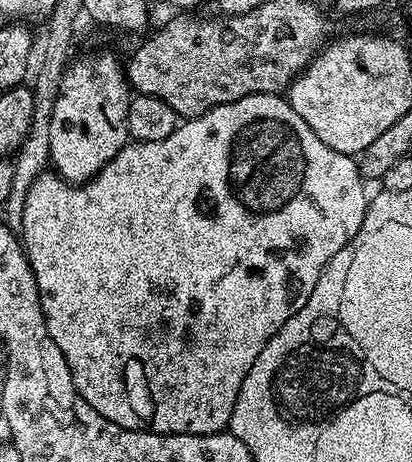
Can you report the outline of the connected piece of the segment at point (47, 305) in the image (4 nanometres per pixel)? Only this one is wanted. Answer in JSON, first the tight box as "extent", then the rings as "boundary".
{"extent":[19,94,370,434],"boundary":[[[252,94],[243,96],[241,100],[235,100],[231,104],[211,108],[206,114],[182,121],[175,128],[175,132],[171,132],[171,136],[167,136],[167,140],[130,141],[94,178],[84,184],[70,184],[60,176],[52,177],[37,177],[29,188],[19,231],[25,253],[29,256],[29,266],[33,269],[33,275],[37,281],[41,297],[41,310],[45,313],[45,323],[49,334],[55,340],[59,352],[63,352],[63,356],[67,360],[78,395],[83,400],[87,400],[87,404],[91,404],[91,408],[95,408],[95,412],[99,412],[99,416],[107,416],[107,420],[128,430],[150,430],[152,434],[220,434],[228,427],[243,380],[247,376],[247,372],[251,372],[259,352],[263,352],[263,348],[271,340],[271,336],[275,336],[279,332],[279,328],[283,328],[287,324],[289,317],[295,312],[299,312],[299,308],[303,308],[303,304],[307,304],[307,300],[311,296],[323,268],[331,260],[331,256],[335,256],[335,252],[343,249],[355,236],[355,232],[359,232],[359,224],[363,224],[363,216],[367,212],[370,200],[370,195],[365,194],[367,182],[361,176],[361,169],[357,167],[357,158],[352,154],[335,152],[335,148],[327,148],[327,144],[323,144],[323,140],[319,140],[319,136],[315,136],[315,132],[311,132],[311,128],[307,128],[303,116],[299,116],[299,112],[295,112],[295,108],[291,108],[291,104],[281,94]]]}

